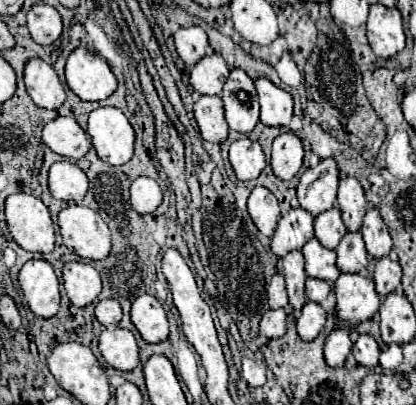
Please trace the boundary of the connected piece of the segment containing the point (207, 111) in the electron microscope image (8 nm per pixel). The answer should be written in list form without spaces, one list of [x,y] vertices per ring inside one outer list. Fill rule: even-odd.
[[[200,96],[194,104],[194,118],[200,126],[200,134],[204,140],[214,144],[226,140],[228,126],[220,96]]]

